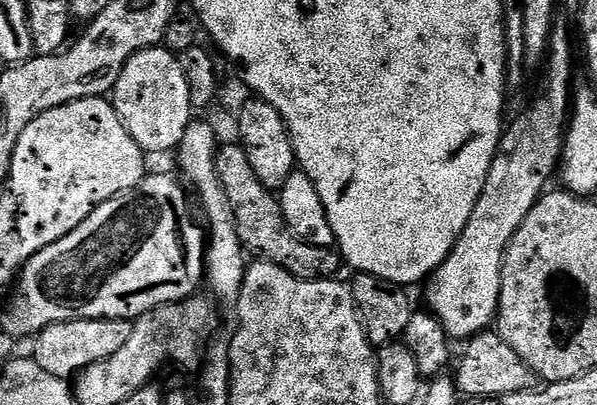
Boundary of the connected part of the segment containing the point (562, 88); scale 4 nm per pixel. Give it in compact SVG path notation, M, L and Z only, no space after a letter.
M562 23L555 24L554 34L550 36L550 52L546 54L546 63L544 66L544 72L541 74L542 77L542 90L534 97L534 102L530 105L530 110L523 115L519 121L514 121L505 126L502 135L502 144L500 146L500 151L494 156L494 162L492 167L488 171L488 179L484 183L482 188L482 194L480 199L476 203L476 207L472 211L472 215L468 219L468 223L464 227L464 231L460 236L458 236L458 242L455 243L454 249L449 255L444 259L444 263L440 268L435 269L432 276L429 278L428 284L425 286L426 289L426 301L428 304L429 312L433 313L437 317L438 321L444 327L446 336L451 339L457 339L457 337L462 337L461 339L469 339L481 333L483 331L489 330L491 328L492 322L498 316L498 300L500 299L500 287L502 286L502 262L504 260L504 254L506 248L510 246L510 241L516 235L516 231L520 227L520 223L524 223L524 219L528 215L528 211L532 211L532 207L535 205L539 199L541 199L544 190L547 188L546 185L550 181L550 176L555 176L556 170L559 168L560 162L562 160L562 145L564 142L564 130L568 125L568 114L572 109L572 88L570 89L570 72L574 69L574 49L570 46L570 37L566 34L566 29L562 26Z

